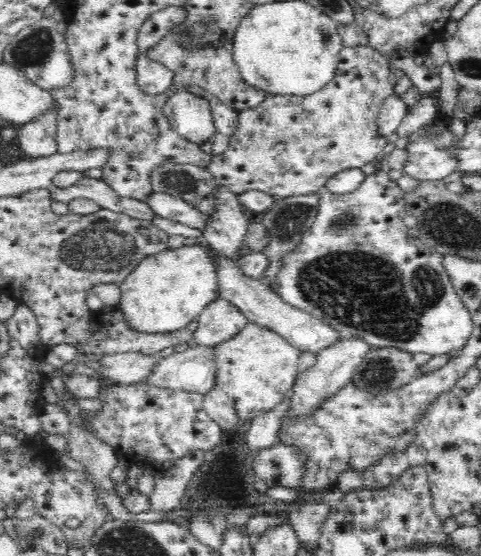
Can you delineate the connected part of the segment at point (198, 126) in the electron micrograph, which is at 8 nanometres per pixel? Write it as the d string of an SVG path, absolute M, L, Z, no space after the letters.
M178 90L170 96L163 106L163 115L171 129L192 143L209 141L216 132L211 102L196 90Z

